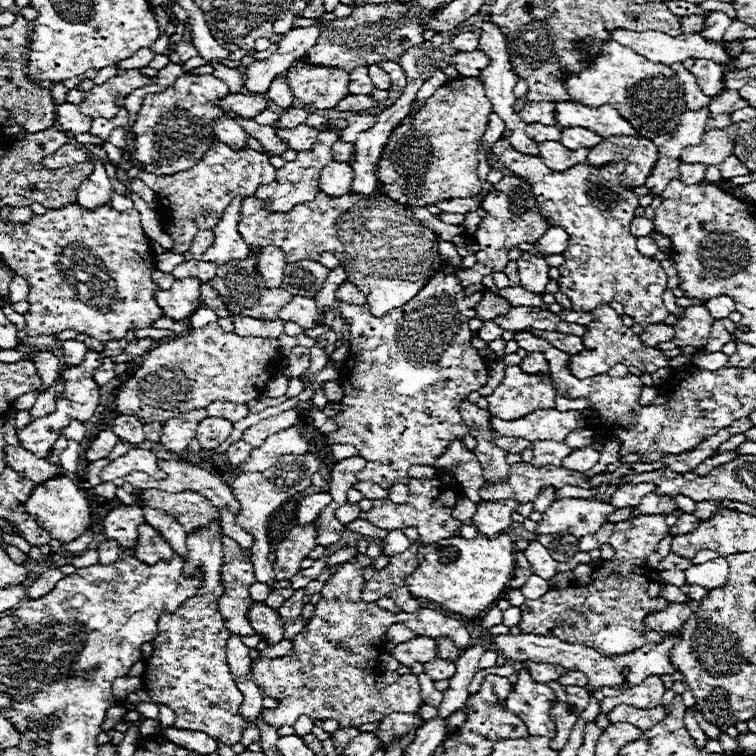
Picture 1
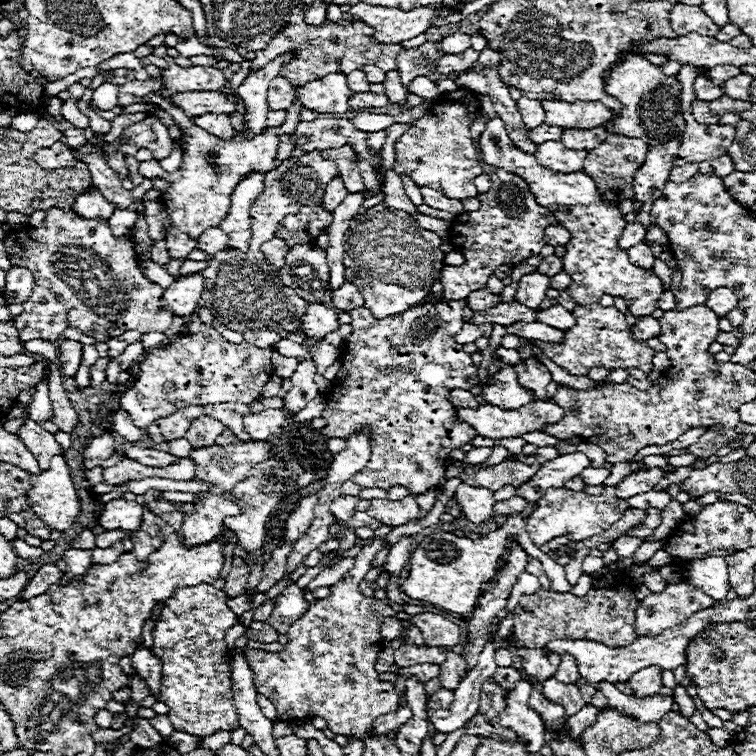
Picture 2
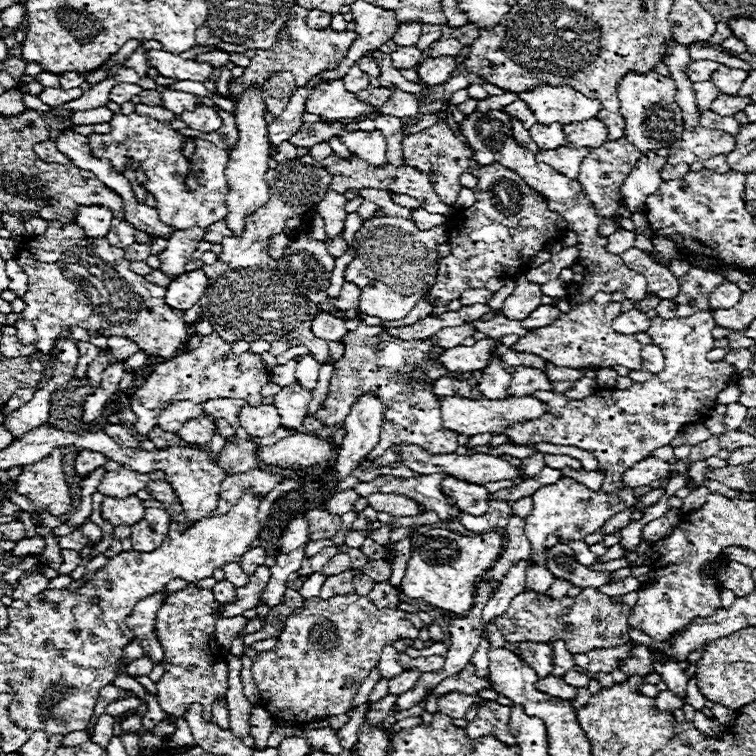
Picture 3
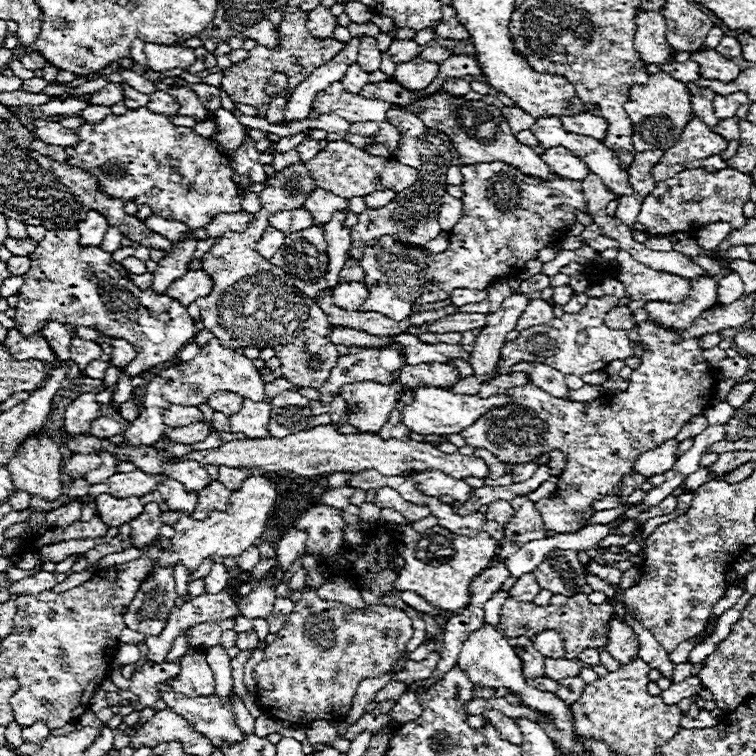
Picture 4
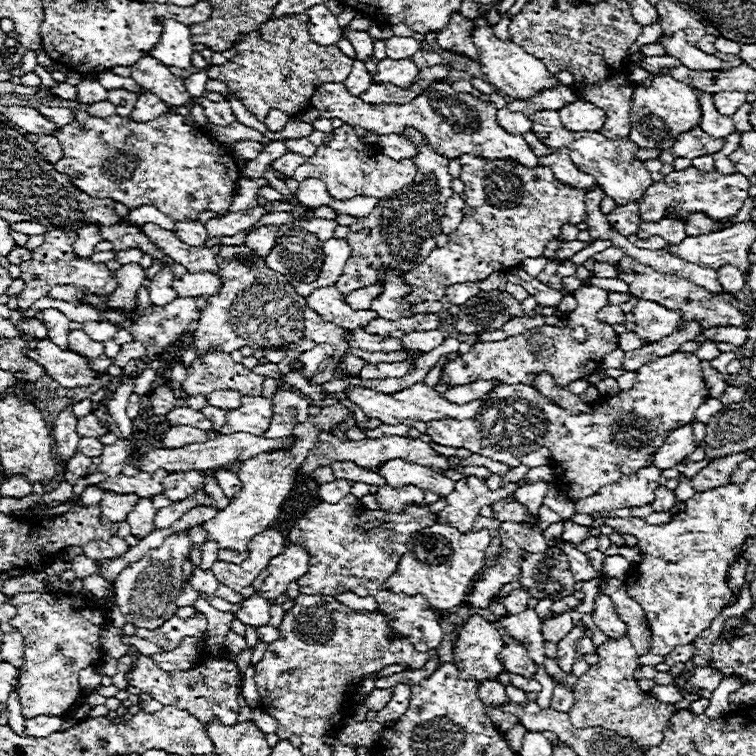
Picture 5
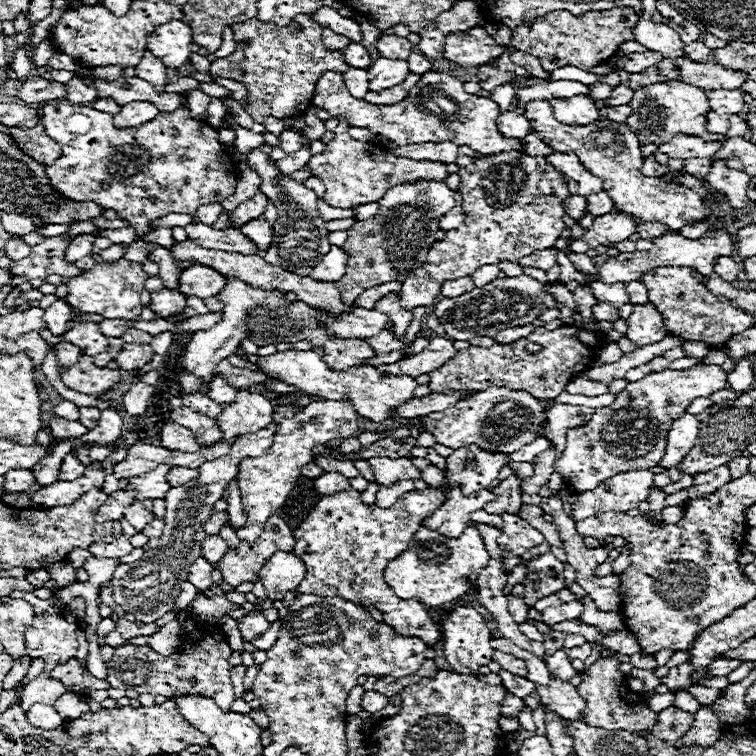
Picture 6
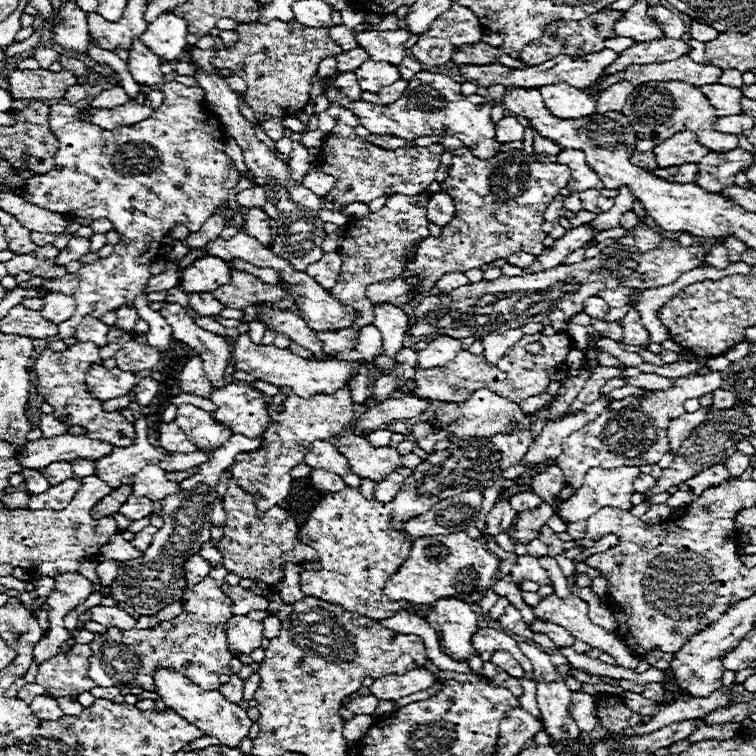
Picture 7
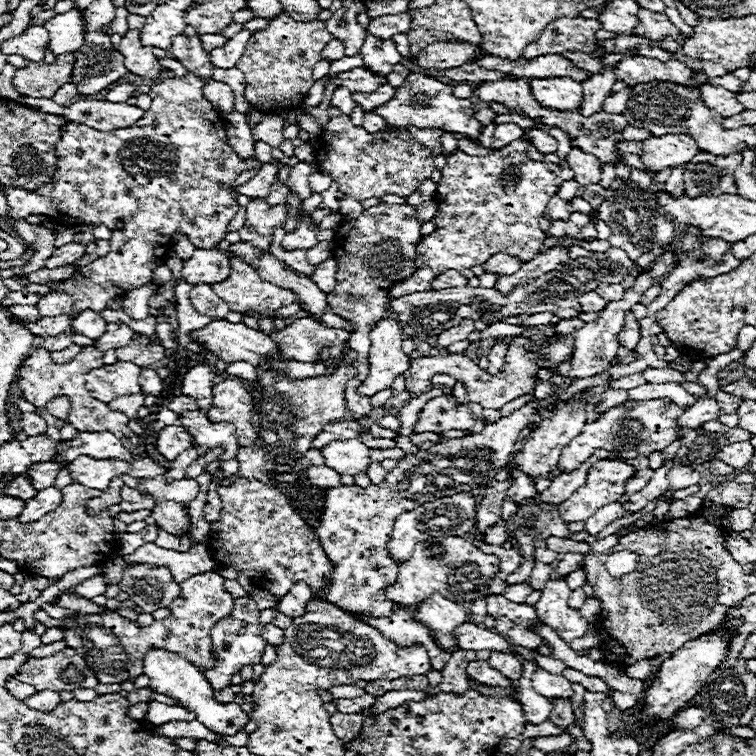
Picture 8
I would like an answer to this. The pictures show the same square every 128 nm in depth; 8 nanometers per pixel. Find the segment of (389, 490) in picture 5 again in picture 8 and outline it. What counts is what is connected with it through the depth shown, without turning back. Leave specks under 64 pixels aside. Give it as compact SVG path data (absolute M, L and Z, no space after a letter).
M372 462L372 464L370 464L370 470L368 470L368 478L370 478L370 482L372 482L372 484L376 484L376 486L378 486L380 482L384 482L386 472L388 472L388 470L386 470L386 468L382 468L378 462Z

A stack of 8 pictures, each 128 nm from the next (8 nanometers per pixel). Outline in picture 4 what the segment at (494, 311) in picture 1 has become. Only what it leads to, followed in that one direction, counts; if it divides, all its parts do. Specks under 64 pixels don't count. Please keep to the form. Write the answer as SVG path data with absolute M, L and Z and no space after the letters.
M454 290L454 294L450 296L452 304L456 306L464 306L464 304L476 304L488 298L486 290Z

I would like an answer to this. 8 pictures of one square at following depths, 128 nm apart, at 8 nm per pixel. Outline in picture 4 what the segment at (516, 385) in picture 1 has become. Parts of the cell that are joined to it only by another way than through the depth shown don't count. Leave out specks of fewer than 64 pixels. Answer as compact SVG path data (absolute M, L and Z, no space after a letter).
M512 294L502 302L502 306L496 312L488 314L486 330L480 330L472 350L472 368L474 376L480 382L496 378L498 372L496 368L500 362L502 346L506 342L506 334L516 328L518 318L526 310L528 302L530 302L528 296Z

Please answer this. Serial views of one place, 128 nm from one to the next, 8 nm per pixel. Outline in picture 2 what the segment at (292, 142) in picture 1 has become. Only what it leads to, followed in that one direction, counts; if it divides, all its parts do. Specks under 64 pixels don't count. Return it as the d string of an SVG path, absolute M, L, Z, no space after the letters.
M318 118L314 122L300 122L294 130L294 144L302 152L340 148L352 144L362 160L380 166L380 158L372 156L366 146L366 132L356 130L350 120L344 118Z

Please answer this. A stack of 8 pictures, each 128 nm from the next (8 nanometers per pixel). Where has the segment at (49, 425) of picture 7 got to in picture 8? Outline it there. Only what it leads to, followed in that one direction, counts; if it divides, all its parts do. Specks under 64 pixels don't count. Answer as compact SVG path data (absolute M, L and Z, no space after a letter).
M26 412L22 416L22 430L28 436L36 436L36 434L44 434L46 432L46 420L34 412Z

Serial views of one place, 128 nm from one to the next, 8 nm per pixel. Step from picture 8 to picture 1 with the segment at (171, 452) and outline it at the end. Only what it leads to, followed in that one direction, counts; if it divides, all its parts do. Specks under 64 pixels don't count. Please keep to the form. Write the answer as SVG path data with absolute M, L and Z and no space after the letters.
M204 418L198 424L196 440L202 444L204 450L212 450L230 436L232 428L234 428L234 424L224 418Z

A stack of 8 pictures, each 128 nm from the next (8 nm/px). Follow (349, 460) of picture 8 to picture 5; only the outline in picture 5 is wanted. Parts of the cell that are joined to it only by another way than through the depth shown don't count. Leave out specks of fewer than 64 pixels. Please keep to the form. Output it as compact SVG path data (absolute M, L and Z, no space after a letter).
M402 460L386 462L386 466L382 466L382 472L378 472L378 474L384 476L390 486L402 488L402 486L412 484L412 486L418 486L422 490L432 490L438 496L450 494L456 486L456 482L444 474L438 474L426 466L418 466L418 464L402 462Z

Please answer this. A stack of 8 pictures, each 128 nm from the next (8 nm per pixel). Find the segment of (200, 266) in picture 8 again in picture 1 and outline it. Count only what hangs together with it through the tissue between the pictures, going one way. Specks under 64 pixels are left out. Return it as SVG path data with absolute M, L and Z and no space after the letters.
M184 278L176 280L170 290L158 290L154 300L162 308L162 314L172 320L184 320L194 310L198 310L200 302L200 280Z

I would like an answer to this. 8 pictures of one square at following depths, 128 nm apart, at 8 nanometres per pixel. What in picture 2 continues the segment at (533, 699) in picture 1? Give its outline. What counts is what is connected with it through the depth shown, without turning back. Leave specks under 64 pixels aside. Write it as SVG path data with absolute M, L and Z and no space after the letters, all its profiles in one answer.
M522 676L514 690L506 696L506 708L500 714L500 722L506 728L512 728L518 734L520 742L528 744L530 754L540 752L542 746L546 746L546 726L542 722L542 716L528 706L532 692L532 684L526 676Z

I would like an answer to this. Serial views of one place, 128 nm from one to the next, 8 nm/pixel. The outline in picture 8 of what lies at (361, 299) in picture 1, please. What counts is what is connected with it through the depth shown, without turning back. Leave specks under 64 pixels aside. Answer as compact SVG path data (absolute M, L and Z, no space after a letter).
M418 268L406 280L392 284L390 290L388 290L388 298L400 298L400 296L406 296L406 294L412 294L412 292L430 290L430 284L432 284L434 278L436 278L436 274L430 268Z

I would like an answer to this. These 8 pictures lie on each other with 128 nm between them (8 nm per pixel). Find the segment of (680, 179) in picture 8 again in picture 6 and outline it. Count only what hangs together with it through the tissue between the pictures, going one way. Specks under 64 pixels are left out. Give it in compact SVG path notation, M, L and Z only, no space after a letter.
M690 158L690 160L686 160L684 170L688 174L692 174L692 176L706 178L708 176L708 170L710 170L710 158Z

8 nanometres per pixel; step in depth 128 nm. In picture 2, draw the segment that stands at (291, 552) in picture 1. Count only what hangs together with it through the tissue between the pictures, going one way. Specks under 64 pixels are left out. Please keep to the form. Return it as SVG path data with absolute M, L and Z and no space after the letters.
M284 542L280 548L274 550L272 558L264 564L264 572L262 572L262 582L258 584L256 592L266 592L268 588L272 588L284 574L288 568L288 556L294 550L294 542Z

